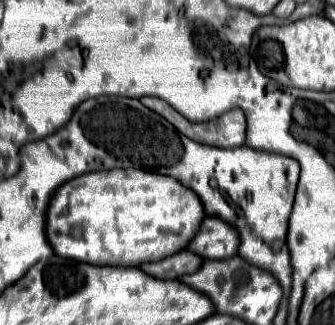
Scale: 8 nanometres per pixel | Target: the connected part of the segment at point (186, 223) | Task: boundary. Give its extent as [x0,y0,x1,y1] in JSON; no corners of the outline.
[46,169,204,265]

